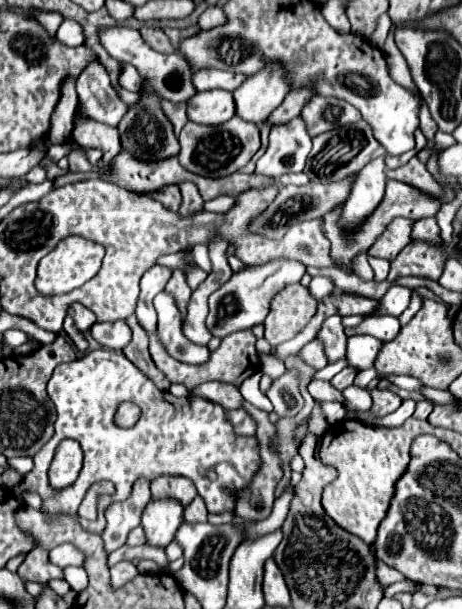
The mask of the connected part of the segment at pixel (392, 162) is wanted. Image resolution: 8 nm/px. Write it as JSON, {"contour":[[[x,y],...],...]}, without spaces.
{"contour":[[[413,149],[413,151],[409,151],[409,153],[403,153],[403,155],[399,155],[399,157],[387,157],[385,155],[385,159],[387,159],[387,167],[389,169],[397,169],[397,167],[401,167],[401,165],[405,165],[411,157],[415,157],[417,155],[417,151]]]}

